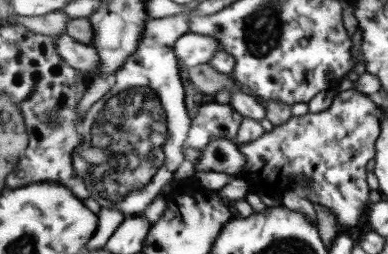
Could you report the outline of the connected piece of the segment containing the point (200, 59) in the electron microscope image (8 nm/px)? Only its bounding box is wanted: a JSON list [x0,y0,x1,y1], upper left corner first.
[176,32,222,68]

